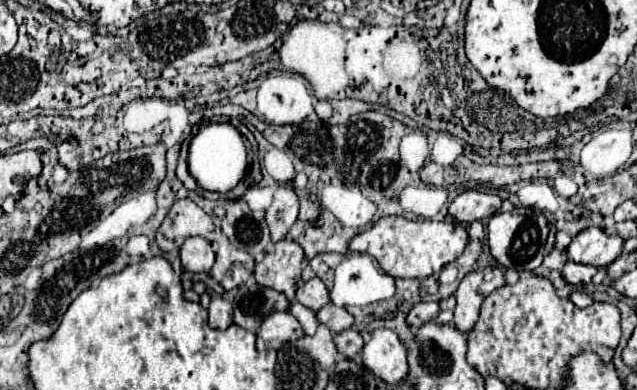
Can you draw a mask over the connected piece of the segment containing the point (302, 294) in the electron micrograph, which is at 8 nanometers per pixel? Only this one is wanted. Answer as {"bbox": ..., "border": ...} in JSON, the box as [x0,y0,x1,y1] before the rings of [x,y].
{"bbox":[296,277,330,311],"border":[[[314,277],[314,279],[306,281],[306,283],[296,291],[296,299],[298,299],[304,307],[308,307],[308,309],[320,311],[320,309],[330,301],[330,293],[328,293],[326,285],[324,285],[318,277]]]}

